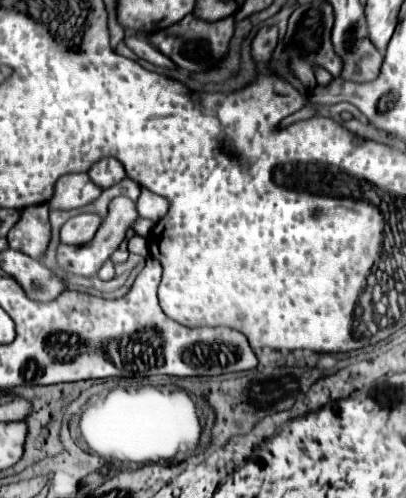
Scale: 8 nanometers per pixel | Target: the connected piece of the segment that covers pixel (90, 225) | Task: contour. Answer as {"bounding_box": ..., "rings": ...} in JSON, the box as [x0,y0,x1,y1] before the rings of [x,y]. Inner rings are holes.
{"bounding_box":[61,214,103,244],"rings":[[[77,214],[63,224],[61,242],[85,244],[95,236],[95,232],[99,230],[101,224],[103,224],[103,218],[99,214]]]}

